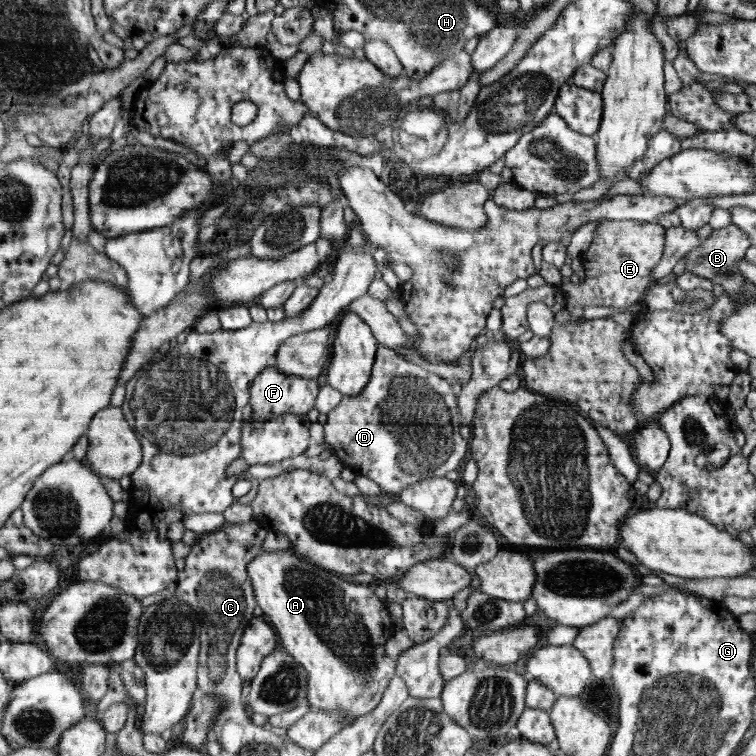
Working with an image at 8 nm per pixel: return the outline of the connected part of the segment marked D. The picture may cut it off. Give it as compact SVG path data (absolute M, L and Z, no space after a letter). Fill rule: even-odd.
M378 344L378 354L375 356L374 370L371 372L371 382L368 382L364 390L356 395L343 395L340 404L332 410L332 412L327 414L327 422L323 424L323 428L324 438L326 438L326 442L330 444L329 454L332 454L345 468L352 470L354 474L365 476L373 480L380 487L383 494L395 497L400 495L400 493L412 484L420 483L424 480L446 477L448 473L456 471L456 468L460 466L460 462L464 460L464 456L468 454L466 439L460 436L460 414L458 414L456 396L454 396L454 392L452 392L451 383L443 377L423 369L418 364L407 361L395 350L386 348L382 346L382 344Z

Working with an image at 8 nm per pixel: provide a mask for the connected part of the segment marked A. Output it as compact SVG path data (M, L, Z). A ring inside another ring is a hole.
M278 550L273 552L262 551L257 556L254 556L248 562L246 566L246 572L250 577L253 592L256 598L257 605L263 610L264 617L269 620L270 624L275 625L276 632L280 635L280 644L290 652L290 656L306 668L306 674L308 674L308 694L306 695L306 701L310 704L310 709L315 710L338 710L344 714L343 728L348 728L356 722L356 718L367 715L368 712L372 712L379 706L380 700L383 699L384 691L390 686L391 679L396 675L396 662L392 658L386 655L386 642L394 636L394 626L390 622L390 616L388 616L388 610L386 606L380 602L380 598L366 586L362 586L361 583L350 584L350 582L344 582L342 578L338 578L338 573L322 568L319 565L312 564L311 561L297 556L292 550Z

